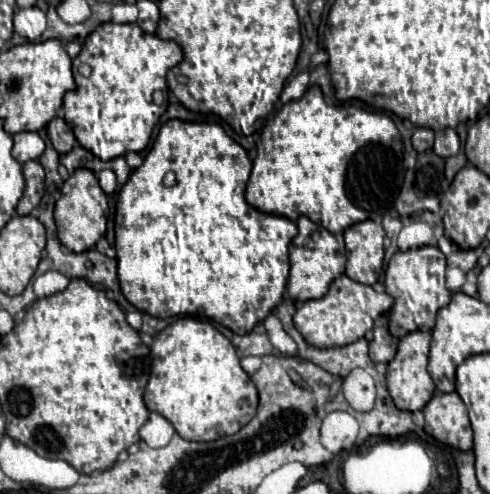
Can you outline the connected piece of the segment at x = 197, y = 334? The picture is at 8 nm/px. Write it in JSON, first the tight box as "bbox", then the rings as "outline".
{"bbox":[145,318,257,442],"outline":[[[179,318],[155,336],[145,406],[165,416],[185,440],[209,442],[241,430],[257,412],[257,390],[239,364],[235,346],[207,320]]]}

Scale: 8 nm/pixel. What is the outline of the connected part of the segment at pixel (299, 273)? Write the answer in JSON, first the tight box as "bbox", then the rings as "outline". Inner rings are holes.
{"bbox":[287,216,347,302],"outline":[[[301,216],[297,220],[297,228],[299,228],[299,234],[293,238],[293,242],[289,246],[291,274],[287,280],[287,294],[297,302],[299,300],[301,302],[317,300],[317,298],[325,296],[331,282],[337,280],[345,272],[347,252],[345,252],[345,246],[329,230],[321,228],[321,224],[313,224],[305,216]]]}

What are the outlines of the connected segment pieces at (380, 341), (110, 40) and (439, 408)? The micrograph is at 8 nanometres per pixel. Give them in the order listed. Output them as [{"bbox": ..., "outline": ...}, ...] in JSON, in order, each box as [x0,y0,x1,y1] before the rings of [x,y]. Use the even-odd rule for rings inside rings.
[{"bbox":[369,316,397,362],"outline":[[[379,316],[375,320],[375,338],[373,342],[369,344],[369,356],[373,362],[391,362],[395,352],[397,352],[397,340],[389,334],[389,328],[387,328],[387,316]]]},{"bbox":[63,22,183,162],"outline":[[[105,22],[97,26],[87,40],[83,42],[81,54],[73,60],[73,76],[77,82],[77,90],[67,92],[63,100],[65,122],[73,128],[75,138],[83,148],[93,152],[103,162],[113,160],[117,156],[125,156],[127,152],[141,152],[151,140],[153,128],[161,114],[166,111],[167,105],[157,105],[153,102],[155,90],[167,90],[167,70],[177,66],[183,60],[181,48],[173,40],[163,40],[155,34],[143,32],[137,24],[115,24]],[[87,64],[91,68],[89,76],[81,74],[81,66]]]},{"bbox":[423,392,473,452],"outline":[[[457,392],[435,394],[423,408],[425,432],[437,442],[469,452],[473,448],[473,430],[469,424],[467,408]]]}]

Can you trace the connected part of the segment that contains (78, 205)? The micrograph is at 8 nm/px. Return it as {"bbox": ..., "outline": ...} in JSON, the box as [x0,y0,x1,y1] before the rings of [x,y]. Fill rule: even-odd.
{"bbox":[55,168,109,252],"outline":[[[79,168],[65,180],[61,188],[61,198],[55,202],[55,224],[61,244],[65,244],[71,252],[87,252],[105,234],[107,218],[109,218],[109,202],[99,186],[97,176],[91,170]]]}

